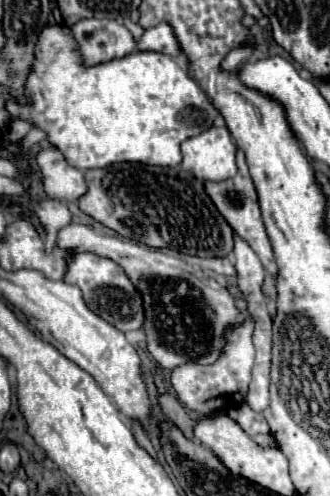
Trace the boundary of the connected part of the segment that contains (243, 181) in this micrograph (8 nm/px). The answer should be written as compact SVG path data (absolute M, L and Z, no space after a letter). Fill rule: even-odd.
M239 151L237 153L237 175L231 177L231 179L225 179L225 181L219 181L219 183L211 183L207 181L205 183L205 191L209 193L211 201L215 203L215 207L219 209L219 213L227 219L227 223L233 227L233 231L243 237L251 247L253 251L259 255L265 271L273 277L277 277L277 263L275 263L275 257L273 257L273 249L271 249L271 243L269 243L269 237L265 233L265 225L263 225L263 219L261 219L261 209L259 209L259 201L257 201L257 191L253 187L253 181L251 181L251 175L247 171L247 163L245 163L245 153Z

